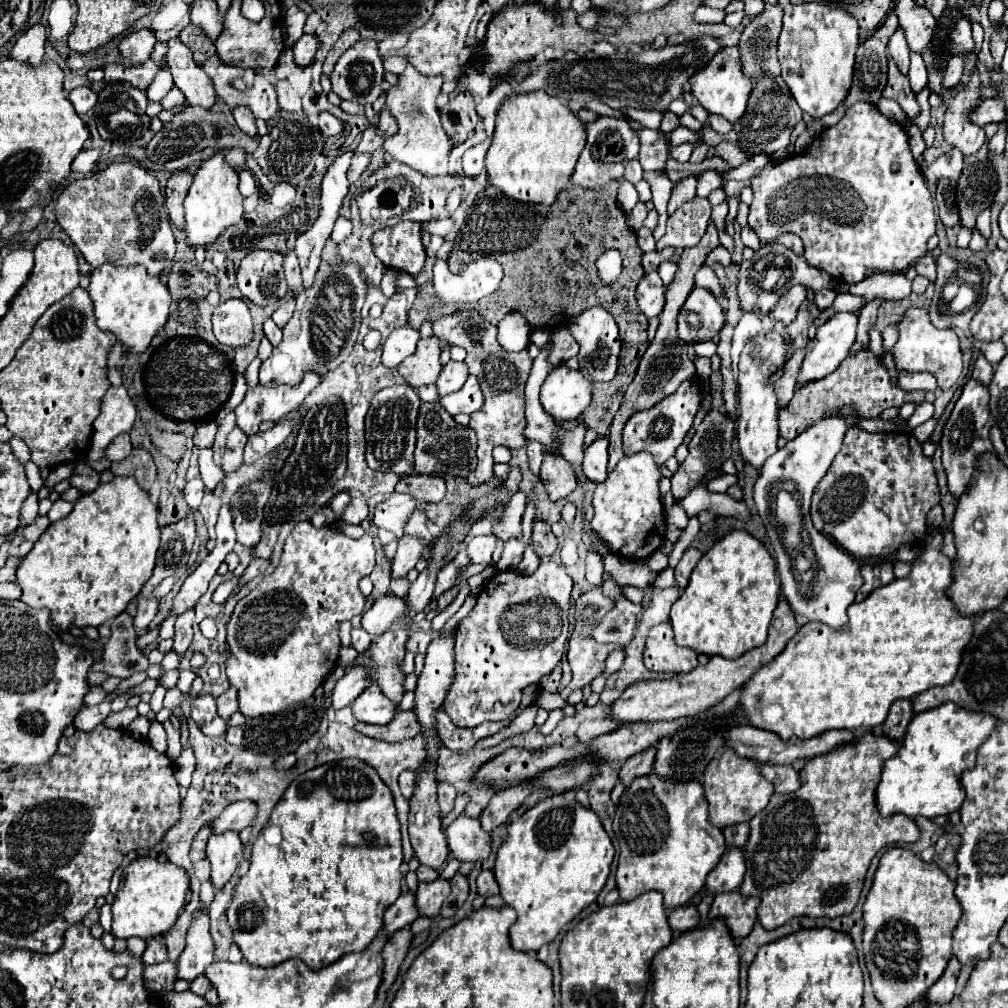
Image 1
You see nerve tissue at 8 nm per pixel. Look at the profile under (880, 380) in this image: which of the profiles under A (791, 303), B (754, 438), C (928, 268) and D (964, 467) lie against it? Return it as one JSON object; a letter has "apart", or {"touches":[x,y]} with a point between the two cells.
{"A":"apart","B":{"touches":[777,423]},"C":"apart","D":"apart"}

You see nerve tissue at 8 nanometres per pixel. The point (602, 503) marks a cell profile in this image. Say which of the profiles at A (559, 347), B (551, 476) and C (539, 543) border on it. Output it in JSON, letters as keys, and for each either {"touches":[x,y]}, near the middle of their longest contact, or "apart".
{"A":"apart","B":"apart","C":"apart"}

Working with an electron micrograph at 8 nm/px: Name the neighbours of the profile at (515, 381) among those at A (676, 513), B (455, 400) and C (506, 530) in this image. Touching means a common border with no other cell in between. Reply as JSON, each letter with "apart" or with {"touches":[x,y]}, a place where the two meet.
{"A":"apart","B":{"touches":[481,392]},"C":"apart"}

